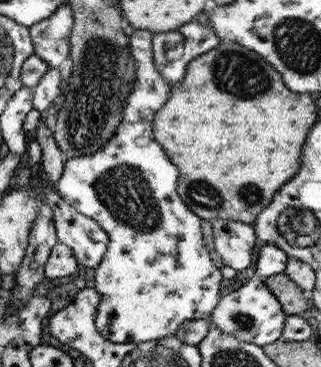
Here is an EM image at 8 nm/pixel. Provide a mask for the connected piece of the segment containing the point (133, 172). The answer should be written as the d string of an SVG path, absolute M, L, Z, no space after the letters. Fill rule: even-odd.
M135 30L129 36L129 53L136 61L135 82L126 97L124 116L109 142L91 156L68 159L60 180L54 184L56 192L74 210L96 220L108 233L110 242L93 278L94 289L102 296L94 323L104 338L118 344L160 340L164 336L175 336L180 324L187 320L208 320L221 299L220 286L224 280L204 244L201 218L176 192L180 172L154 140L154 112L168 100L172 84L167 83L154 64L153 36L153 32L146 30Z

